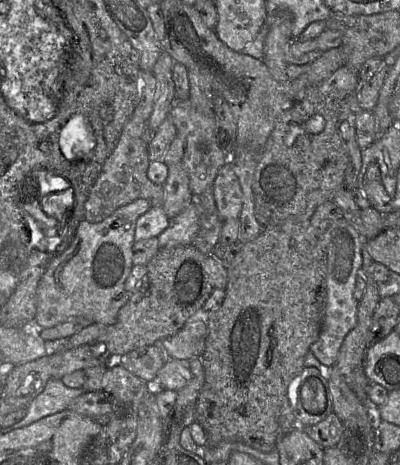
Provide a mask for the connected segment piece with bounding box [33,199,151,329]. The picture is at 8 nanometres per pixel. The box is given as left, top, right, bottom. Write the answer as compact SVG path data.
M137 199L115 210L102 222L82 220L72 241L60 253L53 255L38 283L37 314L33 326L37 329L51 328L74 317L85 317L92 323L110 326L118 319L120 309L128 302L129 293L125 281L133 267L133 244L138 218L147 212L151 204Z

